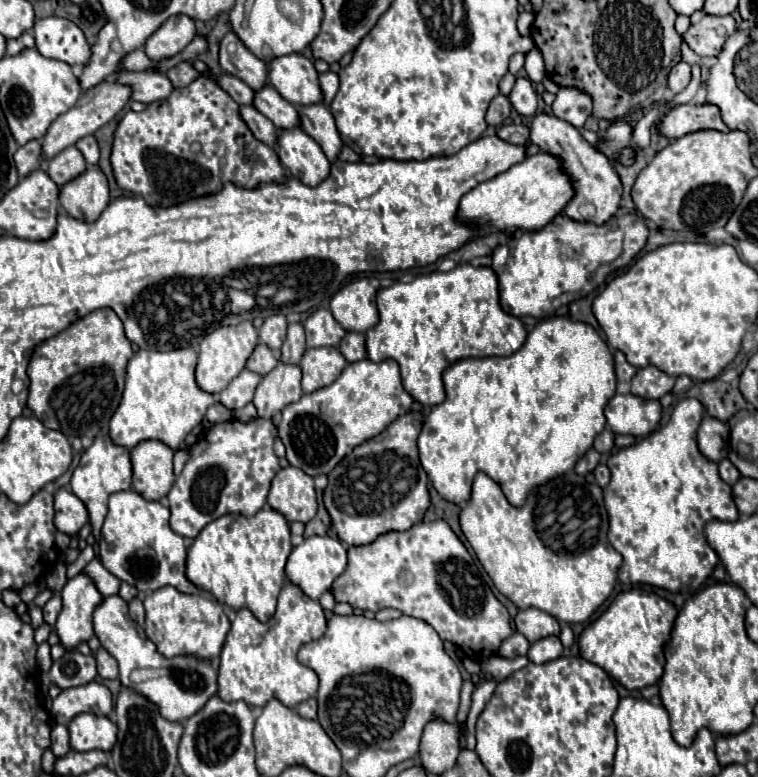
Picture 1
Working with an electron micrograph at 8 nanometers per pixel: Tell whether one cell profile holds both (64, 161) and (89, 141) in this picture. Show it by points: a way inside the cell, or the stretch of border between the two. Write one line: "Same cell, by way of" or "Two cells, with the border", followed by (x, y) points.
Two cells, with the border (75, 145), (81, 151), (81, 154), (83, 154), (84, 159), (87, 161), (88, 167)

